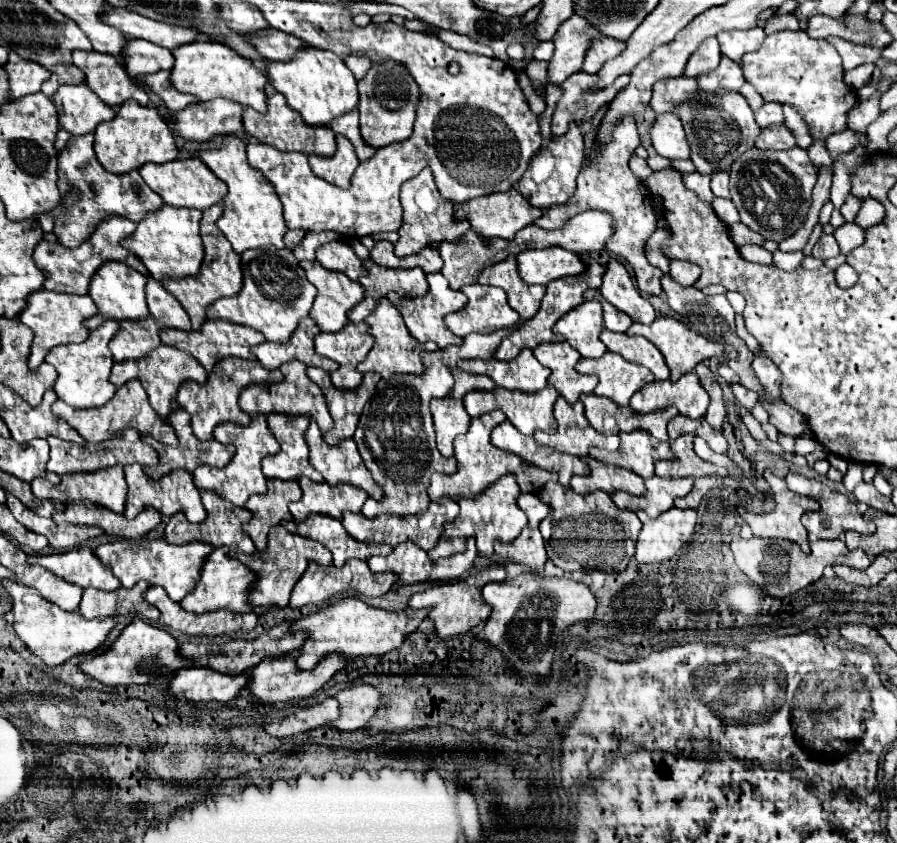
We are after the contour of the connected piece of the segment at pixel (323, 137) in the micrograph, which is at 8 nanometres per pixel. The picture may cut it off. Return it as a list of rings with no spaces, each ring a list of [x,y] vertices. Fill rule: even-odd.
[[[272,93],[266,101],[268,111],[256,113],[252,107],[244,109],[244,129],[248,135],[256,137],[260,143],[266,145],[274,145],[280,151],[300,151],[304,155],[322,155],[322,157],[332,157],[334,149],[336,149],[336,133],[328,127],[328,129],[312,129],[312,125],[304,125],[304,121],[300,121],[300,115],[296,111],[292,111],[292,107],[288,107],[286,99],[280,93]]]

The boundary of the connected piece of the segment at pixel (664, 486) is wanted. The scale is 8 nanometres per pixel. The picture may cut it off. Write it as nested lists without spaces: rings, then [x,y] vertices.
[[[650,477],[648,479],[648,491],[642,497],[628,495],[624,491],[616,491],[612,495],[618,509],[628,511],[646,511],[650,517],[658,517],[664,511],[668,511],[674,505],[676,497],[684,497],[690,493],[694,485],[694,477],[684,477],[676,481],[668,481],[662,477]]]

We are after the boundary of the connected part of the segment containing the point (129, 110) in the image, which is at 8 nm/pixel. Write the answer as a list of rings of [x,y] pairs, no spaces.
[[[126,101],[112,121],[100,123],[96,127],[94,149],[98,161],[110,173],[128,173],[140,169],[144,163],[166,163],[180,155],[174,133],[168,129],[168,123],[162,119],[156,107],[142,107],[136,101]]]

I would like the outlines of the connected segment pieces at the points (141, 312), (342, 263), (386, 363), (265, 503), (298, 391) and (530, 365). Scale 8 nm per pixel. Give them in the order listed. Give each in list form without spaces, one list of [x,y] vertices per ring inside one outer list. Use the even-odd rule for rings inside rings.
[[[104,263],[90,279],[90,289],[88,289],[88,295],[92,297],[92,301],[96,303],[98,307],[98,313],[90,319],[84,321],[84,325],[88,329],[96,329],[100,327],[104,321],[108,319],[114,319],[114,321],[122,321],[122,319],[132,319],[132,321],[138,321],[138,319],[144,319],[148,317],[148,307],[146,307],[146,293],[144,293],[144,287],[146,287],[146,277],[140,275],[138,271],[134,271],[132,267],[124,265],[124,263]]]
[[[332,241],[322,245],[316,253],[316,261],[330,271],[344,273],[352,281],[358,281],[360,273],[364,273],[362,261],[344,241]]]
[[[386,297],[376,303],[376,309],[374,309],[364,321],[370,325],[368,331],[370,331],[370,335],[374,337],[374,347],[370,349],[366,361],[362,361],[362,363],[358,365],[358,369],[360,369],[362,373],[376,371],[376,373],[380,373],[384,379],[388,379],[388,377],[394,375],[394,373],[414,373],[414,375],[420,375],[420,373],[424,371],[424,365],[422,365],[422,359],[420,359],[420,351],[436,351],[439,349],[436,343],[432,341],[425,344],[416,341],[416,339],[408,333],[404,321],[402,321],[402,317],[400,317],[400,311],[398,311]]]
[[[267,479],[267,492],[264,495],[252,495],[246,503],[246,509],[252,513],[252,519],[244,523],[244,531],[252,537],[258,551],[266,549],[268,531],[292,516],[289,504],[299,501],[301,488],[296,479]]]
[[[290,361],[284,363],[280,367],[280,371],[284,373],[284,381],[280,383],[272,383],[272,385],[248,385],[242,393],[240,393],[240,407],[250,415],[258,415],[258,413],[286,413],[286,415],[310,415],[318,427],[322,431],[332,427],[332,417],[326,405],[326,399],[320,391],[320,387],[316,383],[312,383],[306,375],[306,365],[302,361]]]
[[[522,349],[512,361],[496,361],[490,357],[488,361],[470,359],[470,361],[458,361],[458,367],[466,373],[482,373],[496,381],[498,387],[506,389],[518,389],[518,391],[540,391],[546,385],[546,379],[550,371],[540,365],[530,349]]]

